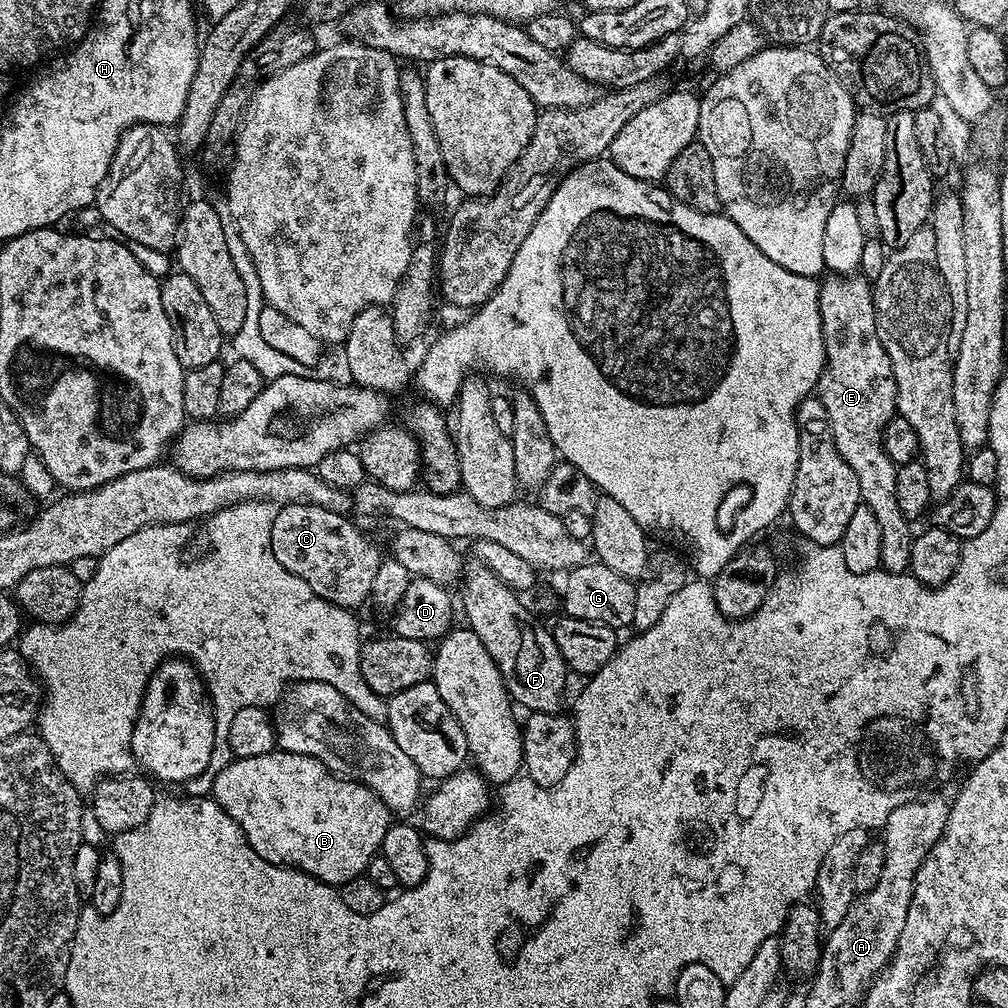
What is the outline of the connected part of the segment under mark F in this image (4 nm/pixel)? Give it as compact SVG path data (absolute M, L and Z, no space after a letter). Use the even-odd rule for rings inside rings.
M483 566L475 567L462 576L467 627L471 628L474 634L478 634L490 658L494 658L509 697L521 709L528 708L529 713L560 712L560 703L564 700L564 687L568 684L570 669L564 663L551 631L536 624L537 617L530 608L528 613L527 606L519 600L521 597L495 573Z

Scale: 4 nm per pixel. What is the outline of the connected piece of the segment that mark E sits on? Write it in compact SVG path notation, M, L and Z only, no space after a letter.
M832 274L829 275L828 281L820 284L820 313L822 314L822 334L824 335L824 372L820 375L820 383L818 385L818 399L820 404L826 410L828 421L830 422L830 430L834 438L834 446L838 446L838 454L842 454L842 458L846 462L846 466L850 466L850 470L854 470L854 474L858 478L858 490L860 491L860 499L866 505L870 506L870 511L874 513L874 518L878 522L878 527L882 530L882 554L880 555L880 568L885 572L903 572L909 571L912 562L912 542L914 539L913 525L902 514L902 510L898 507L896 470L898 465L890 458L890 454L886 454L884 449L884 427L886 427L892 417L897 415L896 410L896 383L894 382L894 374L890 366L890 358L886 354L886 350L882 346L882 342L878 338L878 330L876 329L876 307L872 301L872 284L860 274Z

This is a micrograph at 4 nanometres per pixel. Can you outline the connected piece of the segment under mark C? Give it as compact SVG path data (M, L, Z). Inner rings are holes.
M285 504L277 507L274 526L270 526L270 546L274 550L274 558L290 570L290 574L298 574L326 602L336 604L339 608L356 610L360 603L371 597L371 583L378 573L382 552L379 552L350 521L344 512L331 512L322 506L313 504Z

